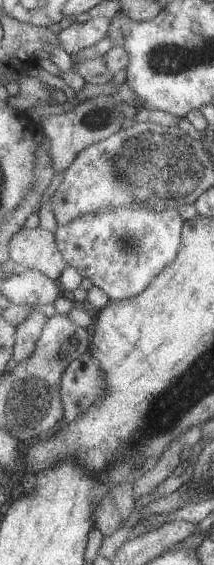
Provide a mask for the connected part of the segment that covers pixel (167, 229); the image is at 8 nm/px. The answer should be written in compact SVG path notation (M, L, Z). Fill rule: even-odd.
M116 206L83 214L67 225L57 224L54 234L57 236L57 245L65 256L68 266L76 268L84 278L89 278L94 286L98 286L107 294L110 300L121 301L144 292L164 267L173 262L183 243L184 226L184 218L177 208L157 210Z

